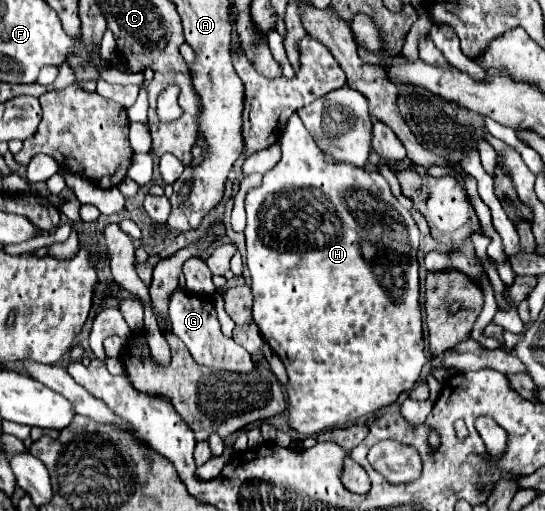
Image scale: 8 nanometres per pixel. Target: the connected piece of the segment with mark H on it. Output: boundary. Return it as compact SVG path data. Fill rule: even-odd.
M292 116L288 120L286 132L282 132L280 138L282 146L282 160L264 174L262 184L258 188L252 188L246 198L244 198L244 210L248 216L248 224L244 230L246 236L246 264L252 276L252 296L254 296L254 306L252 306L252 316L254 322L266 340L266 344L278 354L282 364L286 366L288 372L288 382L286 382L286 396L288 396L288 406L286 406L286 422L292 430L312 436L322 430L330 428L344 428L350 426L352 420L358 420L366 414L374 414L384 406L390 406L396 402L396 398L402 392L408 392L414 388L422 366L428 362L424 354L424 332L422 332L422 312L420 312L420 286L418 286L418 240L420 240L420 230L412 218L412 214L400 206L400 202L394 198L390 192L388 182L366 168L356 168L350 164L332 164L324 160L322 150L316 148L314 138L306 132L302 120ZM366 248L370 248L372 258L366 256Z

